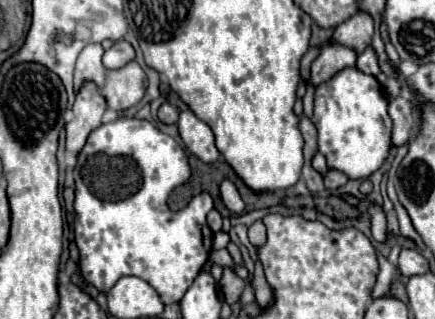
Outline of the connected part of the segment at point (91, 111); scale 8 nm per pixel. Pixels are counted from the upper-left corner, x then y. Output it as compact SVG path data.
M85 81L73 103L75 117L73 117L73 121L69 121L65 125L69 151L81 151L89 133L103 123L101 117L103 117L105 109L107 109L107 103L105 103L105 97L101 95L99 87L93 81Z

